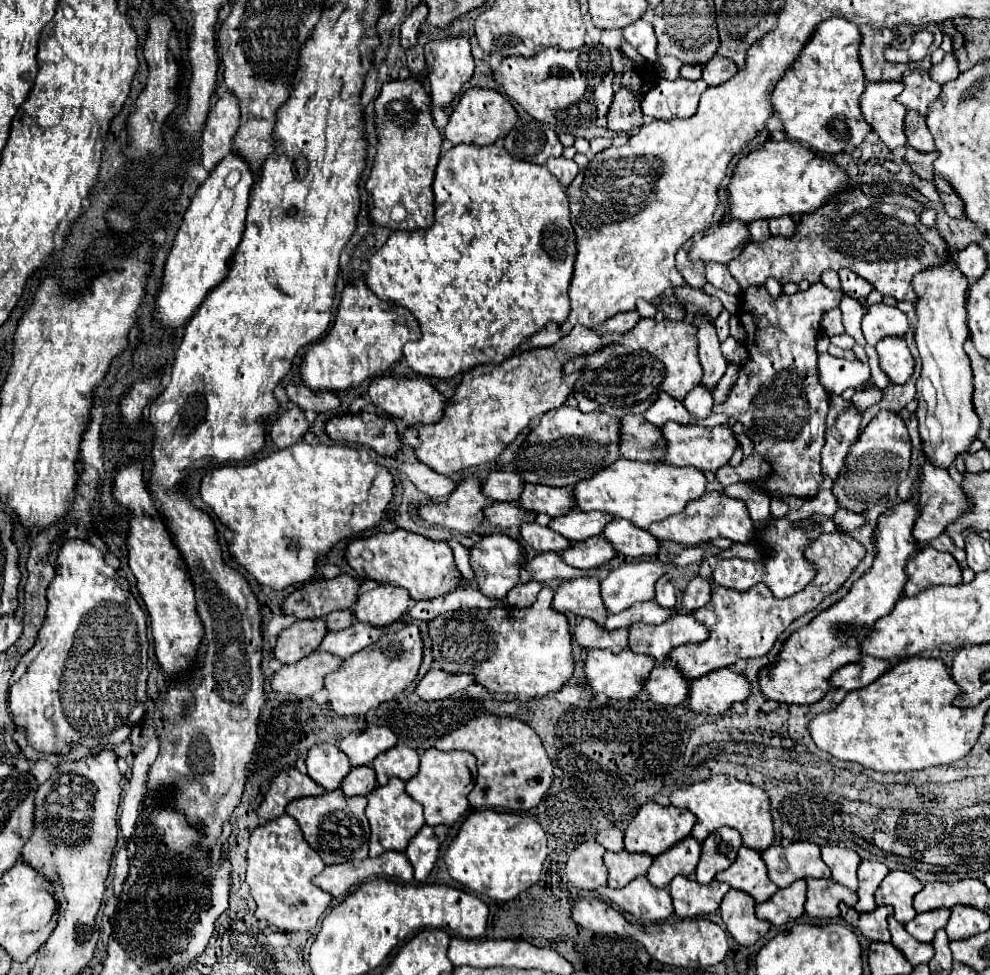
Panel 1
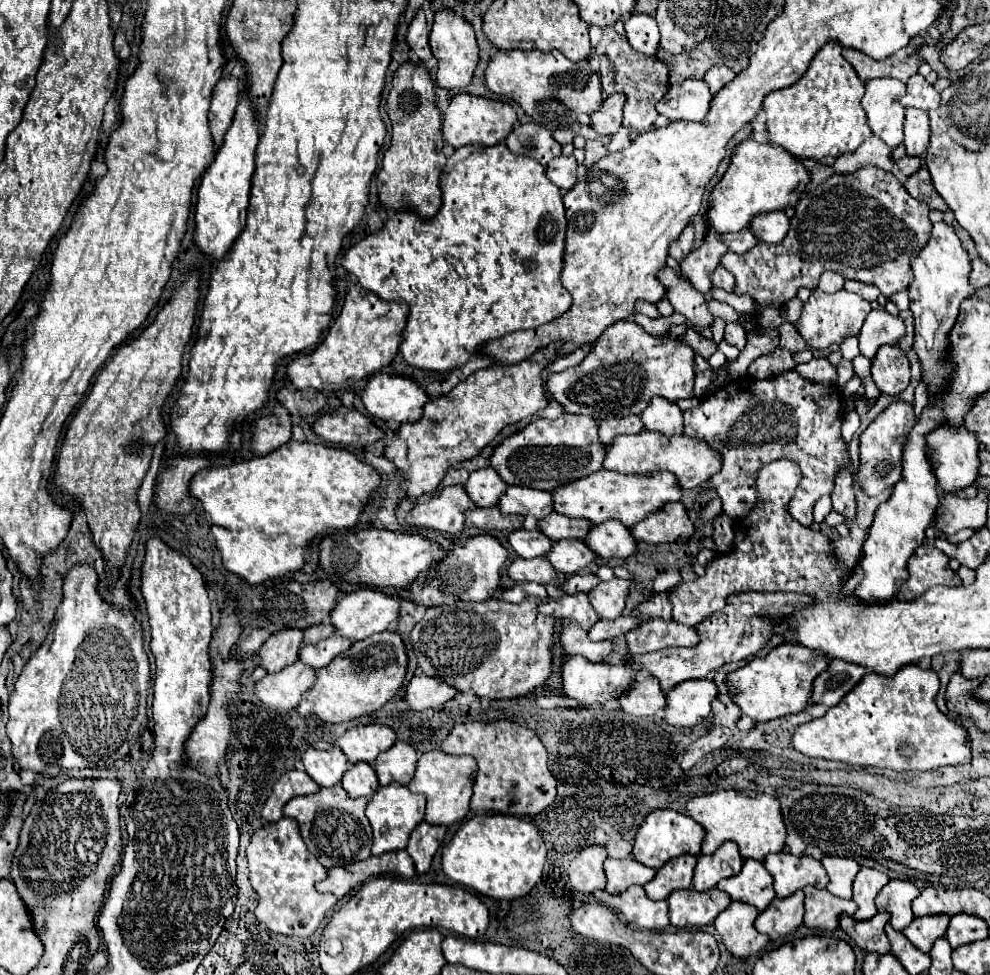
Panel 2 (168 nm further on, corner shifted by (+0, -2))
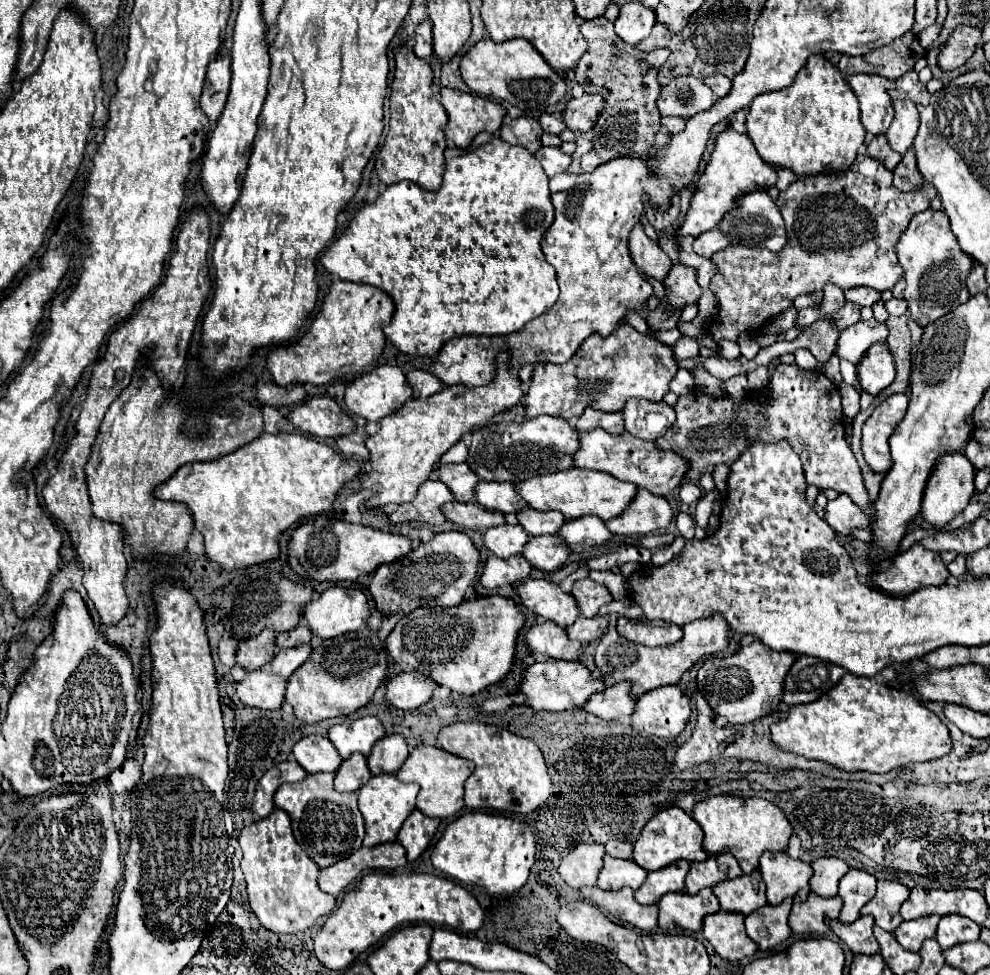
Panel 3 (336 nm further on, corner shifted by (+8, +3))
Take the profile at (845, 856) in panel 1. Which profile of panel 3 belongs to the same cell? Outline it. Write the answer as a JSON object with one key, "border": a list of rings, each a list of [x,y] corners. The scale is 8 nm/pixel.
{"border":[[[817,858],[811,866],[813,866],[813,878],[809,880],[811,892],[823,898],[837,896],[837,884],[849,872],[849,866],[839,858]]]}

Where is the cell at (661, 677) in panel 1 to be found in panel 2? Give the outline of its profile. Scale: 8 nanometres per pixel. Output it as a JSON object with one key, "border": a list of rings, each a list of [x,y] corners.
{"border":[[[649,675],[645,681],[635,681],[619,697],[619,707],[629,715],[655,715],[665,705],[665,693],[653,675]]]}

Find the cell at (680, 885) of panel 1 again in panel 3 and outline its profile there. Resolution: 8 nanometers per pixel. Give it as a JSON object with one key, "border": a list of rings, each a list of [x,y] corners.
{"border":[[[709,888],[701,890],[697,896],[689,894],[669,894],[659,900],[659,928],[661,930],[691,930],[697,932],[703,926],[703,918],[707,914],[715,914],[719,910],[717,898]]]}

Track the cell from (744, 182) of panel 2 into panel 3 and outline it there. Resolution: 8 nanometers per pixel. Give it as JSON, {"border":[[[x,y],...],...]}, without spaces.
{"border":[[[725,128],[715,138],[715,150],[711,152],[705,172],[695,184],[695,194],[689,202],[689,210],[685,212],[685,220],[681,228],[677,228],[675,232],[675,238],[679,240],[683,236],[697,236],[701,232],[717,228],[717,224],[721,222],[721,216],[725,216],[725,210],[733,208],[733,200],[737,200],[741,192],[767,190],[775,182],[777,182],[777,170],[769,168],[769,164],[765,164],[757,156],[753,142],[745,134],[735,132],[733,128]]]}

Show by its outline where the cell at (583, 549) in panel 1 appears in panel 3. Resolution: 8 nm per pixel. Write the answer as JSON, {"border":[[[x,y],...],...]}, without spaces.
{"border":[[[535,536],[527,540],[521,554],[529,560],[533,568],[541,572],[555,572],[565,564],[569,548],[561,544],[559,536]]]}

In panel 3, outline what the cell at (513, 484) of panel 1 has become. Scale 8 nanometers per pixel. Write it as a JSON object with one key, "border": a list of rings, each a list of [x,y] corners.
{"border":[[[441,464],[435,468],[437,478],[451,490],[457,502],[471,502],[473,488],[479,482],[475,472],[467,468],[467,464]]]}

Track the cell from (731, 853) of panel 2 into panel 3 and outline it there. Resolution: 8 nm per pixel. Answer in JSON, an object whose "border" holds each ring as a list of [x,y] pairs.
{"border":[[[725,852],[721,856],[709,856],[705,862],[691,864],[691,870],[685,878],[685,892],[697,894],[703,888],[713,888],[723,880],[733,880],[743,876],[733,854]]]}

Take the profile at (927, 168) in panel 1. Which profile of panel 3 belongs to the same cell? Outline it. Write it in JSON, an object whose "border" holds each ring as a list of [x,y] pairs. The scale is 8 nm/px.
{"border":[[[881,134],[871,138],[871,142],[867,144],[867,154],[873,156],[875,160],[881,160],[883,166],[889,168],[889,170],[893,170],[893,168],[899,164],[899,160],[901,160],[901,154],[893,152],[893,150],[889,148],[885,136],[881,136]]]}

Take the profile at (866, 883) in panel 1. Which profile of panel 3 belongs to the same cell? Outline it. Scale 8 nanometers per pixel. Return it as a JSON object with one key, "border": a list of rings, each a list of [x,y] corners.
{"border":[[[849,870],[839,880],[839,896],[843,900],[839,920],[843,924],[851,924],[861,916],[859,910],[875,896],[875,884],[877,878],[865,870]]]}

